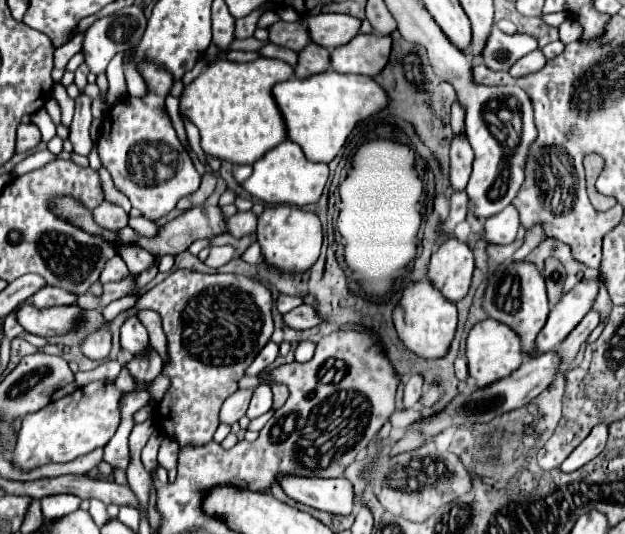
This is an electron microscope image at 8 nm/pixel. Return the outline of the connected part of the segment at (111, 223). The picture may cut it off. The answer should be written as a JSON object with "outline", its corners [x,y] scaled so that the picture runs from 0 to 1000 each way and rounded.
{"outline":[[[165,376],[158,388],[149,391],[149,410],[162,425],[171,425],[178,433],[190,433],[190,429],[203,425],[203,410],[206,406],[203,406],[203,399],[190,384]]]}

